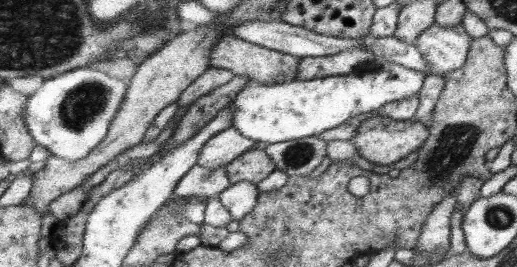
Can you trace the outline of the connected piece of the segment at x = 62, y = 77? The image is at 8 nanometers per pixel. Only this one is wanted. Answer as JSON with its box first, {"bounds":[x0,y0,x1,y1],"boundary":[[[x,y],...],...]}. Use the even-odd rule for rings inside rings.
{"bounds":[22,67,125,160],"boundary":[[[86,67],[44,78],[42,86],[25,101],[22,122],[36,145],[48,148],[54,156],[80,160],[104,141],[122,103],[125,88],[121,80]]]}

